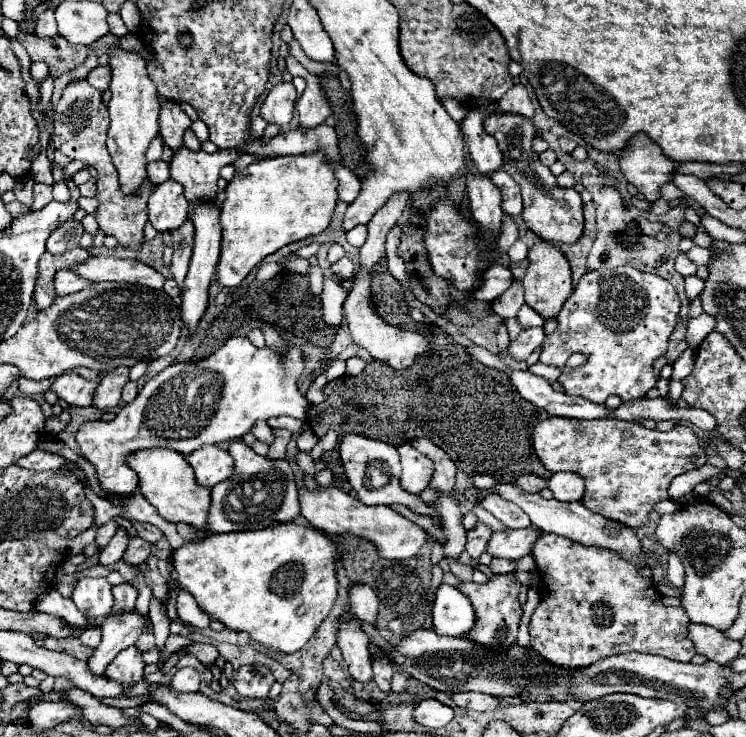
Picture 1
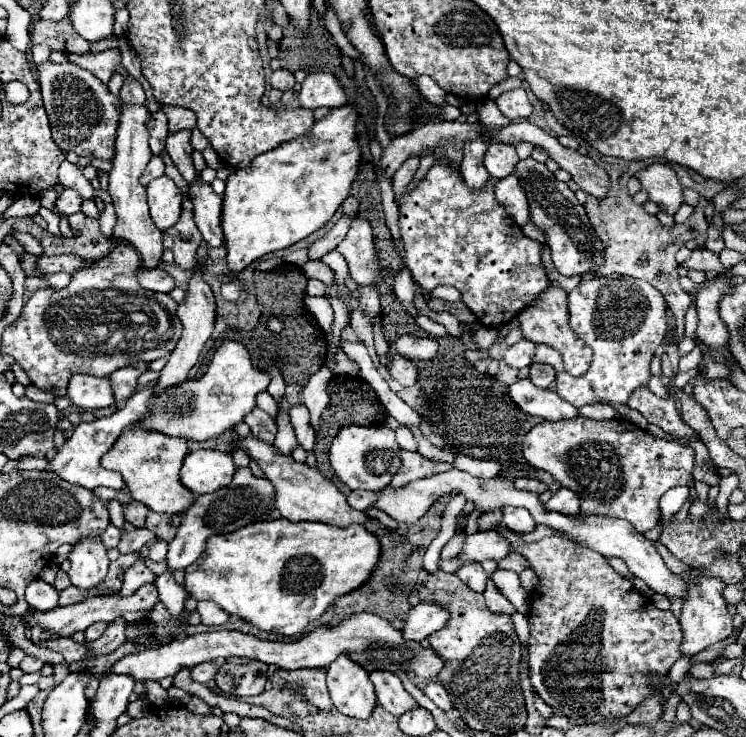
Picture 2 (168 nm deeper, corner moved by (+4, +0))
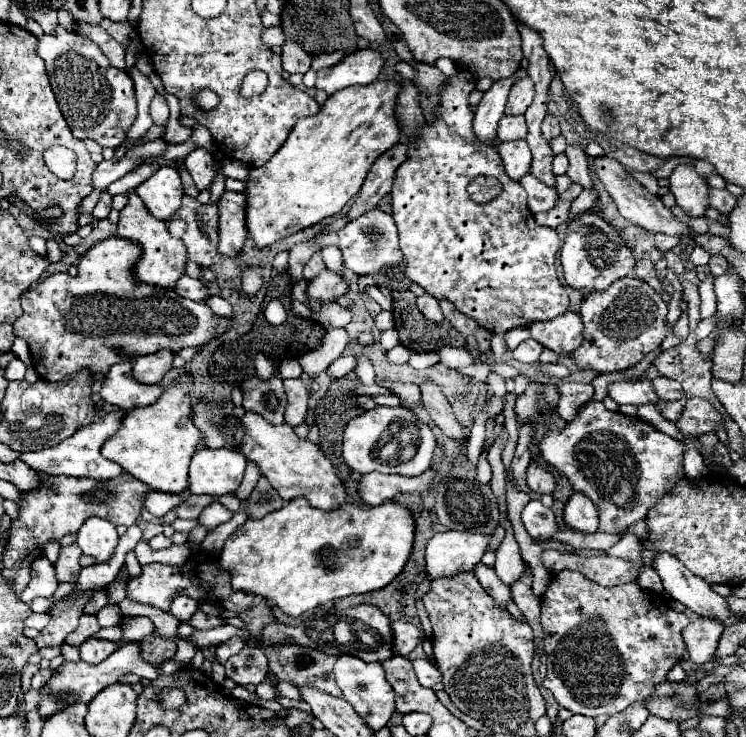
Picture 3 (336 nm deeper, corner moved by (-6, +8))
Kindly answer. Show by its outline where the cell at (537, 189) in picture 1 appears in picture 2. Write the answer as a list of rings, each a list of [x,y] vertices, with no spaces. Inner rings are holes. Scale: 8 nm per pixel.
[[[532,157],[522,159],[514,173],[520,181],[520,185],[526,191],[528,203],[530,203],[530,217],[536,227],[546,231],[548,235],[548,247],[552,249],[552,261],[558,269],[558,273],[572,277],[572,275],[584,275],[584,273],[596,273],[598,267],[604,263],[604,249],[602,239],[592,229],[588,215],[584,207],[578,203],[574,191],[566,183],[556,181],[556,177],[548,171],[544,163],[534,161]]]

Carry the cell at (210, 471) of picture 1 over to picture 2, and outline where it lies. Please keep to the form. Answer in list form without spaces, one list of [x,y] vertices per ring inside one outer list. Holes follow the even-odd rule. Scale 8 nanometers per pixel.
[[[198,449],[186,455],[180,469],[180,481],[188,487],[188,491],[204,495],[226,487],[232,481],[234,471],[236,467],[228,453]]]

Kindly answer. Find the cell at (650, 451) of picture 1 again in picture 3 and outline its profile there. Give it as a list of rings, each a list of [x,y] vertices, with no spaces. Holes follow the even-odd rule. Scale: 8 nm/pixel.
[[[588,401],[576,409],[574,419],[564,429],[548,431],[538,449],[548,465],[554,465],[568,477],[574,491],[582,491],[598,507],[598,531],[622,533],[632,523],[644,519],[650,507],[682,479],[686,445],[640,417],[608,411],[602,401]]]

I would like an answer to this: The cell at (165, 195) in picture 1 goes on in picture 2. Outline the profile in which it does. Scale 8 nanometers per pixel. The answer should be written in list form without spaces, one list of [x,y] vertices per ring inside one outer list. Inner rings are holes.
[[[168,175],[150,181],[150,185],[146,187],[146,201],[152,221],[160,231],[176,225],[182,211],[182,193]]]

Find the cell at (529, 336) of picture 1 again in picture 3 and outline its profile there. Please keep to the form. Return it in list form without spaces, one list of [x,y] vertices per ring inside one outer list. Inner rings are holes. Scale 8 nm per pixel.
[[[528,339],[528,341],[520,343],[520,345],[512,351],[512,355],[514,355],[514,359],[520,361],[520,363],[534,363],[534,361],[538,361],[538,357],[540,357],[542,351],[544,351],[544,347],[542,347],[538,341]]]

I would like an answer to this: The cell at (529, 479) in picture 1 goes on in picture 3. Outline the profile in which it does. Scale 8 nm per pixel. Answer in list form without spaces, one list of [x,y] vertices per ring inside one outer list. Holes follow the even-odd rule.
[[[530,463],[528,473],[526,473],[526,481],[528,481],[528,485],[534,493],[552,493],[554,487],[556,487],[556,481],[554,481],[552,473],[544,471],[536,463]]]

